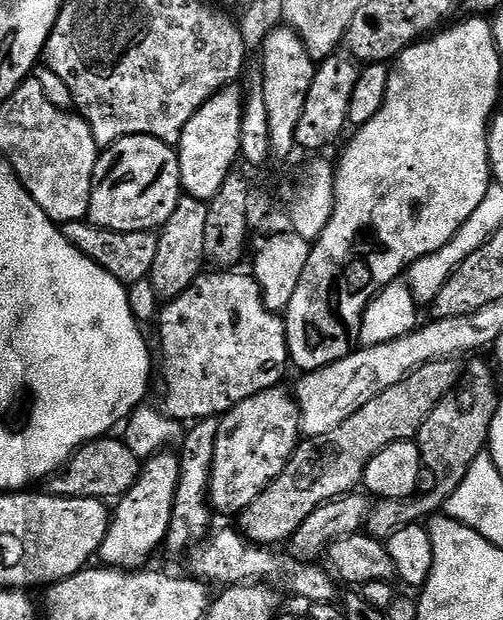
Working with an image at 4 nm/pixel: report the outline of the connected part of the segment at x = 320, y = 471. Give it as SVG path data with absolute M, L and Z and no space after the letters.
M458 360L430 361L417 367L401 383L397 383L393 387L381 391L381 395L369 399L369 403L365 403L365 407L353 411L353 415L349 415L349 419L345 419L345 423L333 427L333 431L325 431L325 435L300 440L295 447L295 453L288 459L287 466L281 471L281 475L277 475L277 479L273 479L269 483L269 487L265 487L265 491L261 491L261 495L257 495L257 499L253 499L253 503L249 503L249 507L238 514L237 528L239 532L252 545L279 547L282 541L283 544L290 542L297 527L301 527L301 523L305 523L305 519L309 519L309 515L313 515L313 511L317 511L317 507L321 507L326 501L344 497L346 493L360 488L365 475L365 467L369 467L373 455L377 455L382 449L398 441L418 438L421 423L425 423L425 419L429 419L429 411L433 411L433 407L437 407L437 403L441 403L441 399L454 390L460 376L461 365Z

